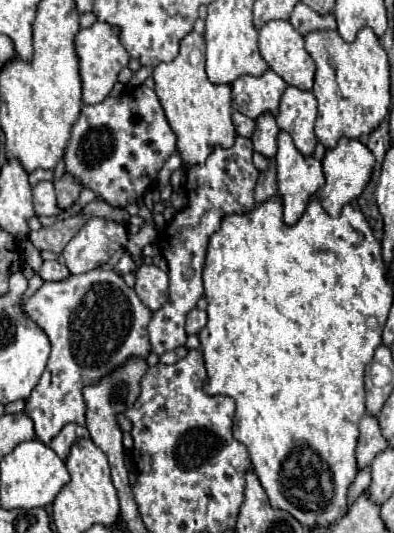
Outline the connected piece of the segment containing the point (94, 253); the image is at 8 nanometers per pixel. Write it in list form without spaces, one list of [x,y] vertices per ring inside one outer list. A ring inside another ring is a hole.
[[[92,217],[64,247],[62,255],[72,275],[98,269],[128,243],[126,225]]]

